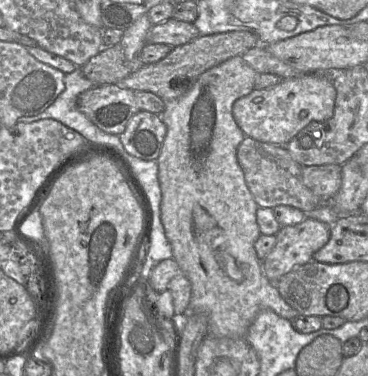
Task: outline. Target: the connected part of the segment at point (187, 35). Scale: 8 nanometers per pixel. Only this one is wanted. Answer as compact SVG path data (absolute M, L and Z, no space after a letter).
M170 18L167 21L153 25L148 34L148 43L166 44L177 47L189 43L200 36L193 23Z

